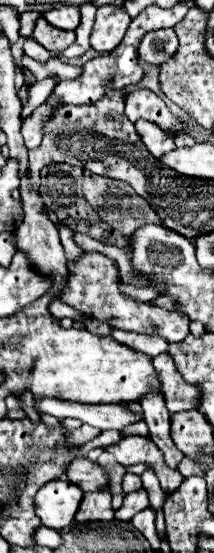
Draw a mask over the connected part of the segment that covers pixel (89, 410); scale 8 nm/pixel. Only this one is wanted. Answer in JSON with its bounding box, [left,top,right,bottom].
[34,398,140,430]

